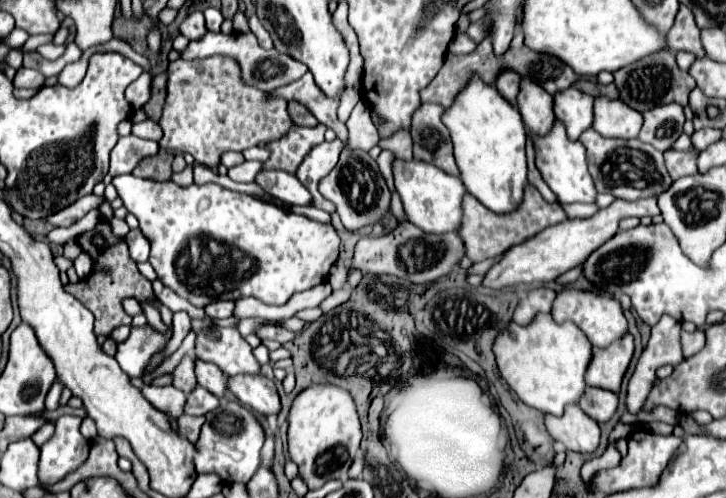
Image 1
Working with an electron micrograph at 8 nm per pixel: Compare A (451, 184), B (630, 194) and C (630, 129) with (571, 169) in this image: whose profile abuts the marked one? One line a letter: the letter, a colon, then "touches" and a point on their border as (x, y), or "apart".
A: apart
B: touches (588, 166)
C: apart

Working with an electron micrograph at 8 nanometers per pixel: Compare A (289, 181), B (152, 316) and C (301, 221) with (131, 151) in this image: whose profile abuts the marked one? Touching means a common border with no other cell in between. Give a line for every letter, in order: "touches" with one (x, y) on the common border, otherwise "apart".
A: apart
B: apart
C: touches (121, 174)

